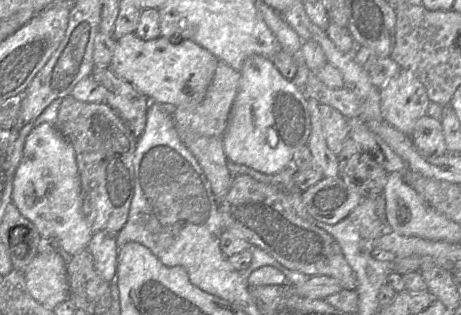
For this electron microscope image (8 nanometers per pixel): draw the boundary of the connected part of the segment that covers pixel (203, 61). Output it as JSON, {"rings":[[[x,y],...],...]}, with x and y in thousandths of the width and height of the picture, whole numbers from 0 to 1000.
{"rings":[[[286,105],[252,127],[236,216],[328,324],[384,340],[393,330],[432,330],[440,317],[473,197],[462,171],[419,130],[371,137],[349,114],[332,127],[308,127]]]}

